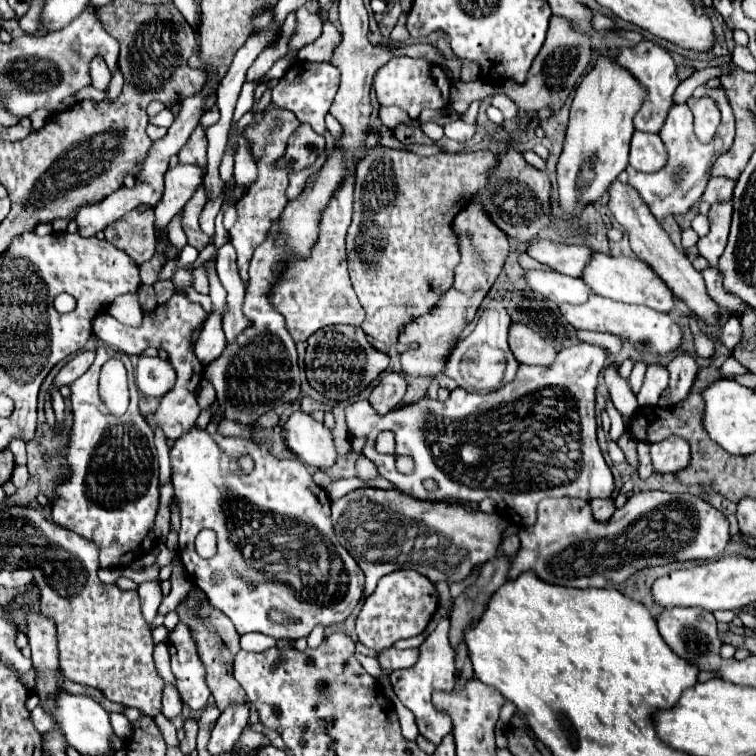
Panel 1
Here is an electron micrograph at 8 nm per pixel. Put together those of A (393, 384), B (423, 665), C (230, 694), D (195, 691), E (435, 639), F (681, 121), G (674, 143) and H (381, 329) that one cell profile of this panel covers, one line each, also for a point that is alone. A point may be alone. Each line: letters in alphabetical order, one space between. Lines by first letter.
A
B E
C
D
F G
H

